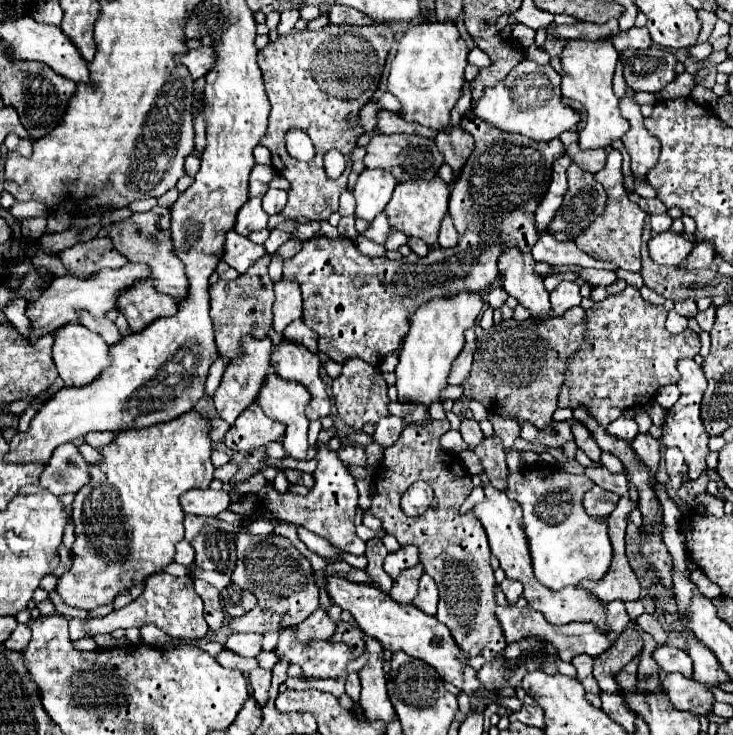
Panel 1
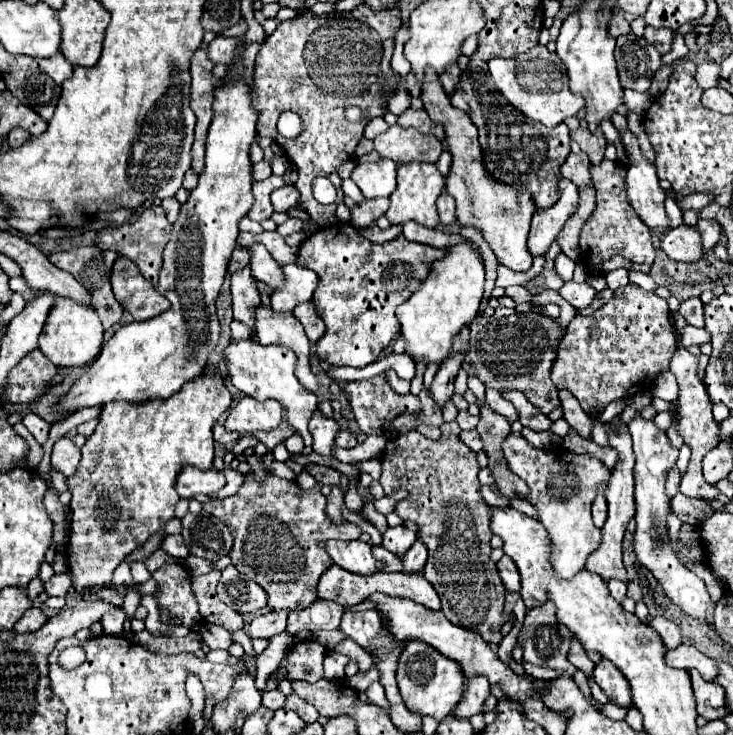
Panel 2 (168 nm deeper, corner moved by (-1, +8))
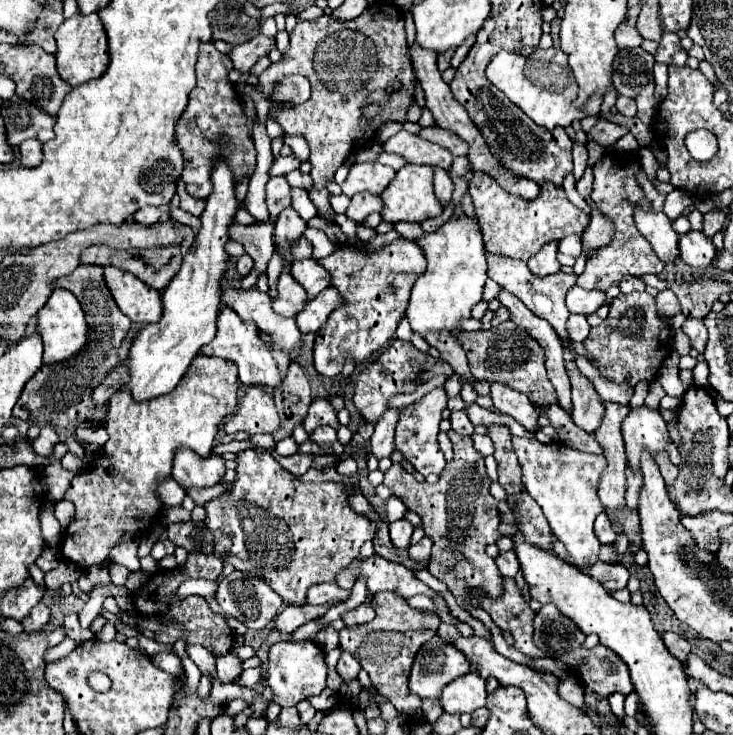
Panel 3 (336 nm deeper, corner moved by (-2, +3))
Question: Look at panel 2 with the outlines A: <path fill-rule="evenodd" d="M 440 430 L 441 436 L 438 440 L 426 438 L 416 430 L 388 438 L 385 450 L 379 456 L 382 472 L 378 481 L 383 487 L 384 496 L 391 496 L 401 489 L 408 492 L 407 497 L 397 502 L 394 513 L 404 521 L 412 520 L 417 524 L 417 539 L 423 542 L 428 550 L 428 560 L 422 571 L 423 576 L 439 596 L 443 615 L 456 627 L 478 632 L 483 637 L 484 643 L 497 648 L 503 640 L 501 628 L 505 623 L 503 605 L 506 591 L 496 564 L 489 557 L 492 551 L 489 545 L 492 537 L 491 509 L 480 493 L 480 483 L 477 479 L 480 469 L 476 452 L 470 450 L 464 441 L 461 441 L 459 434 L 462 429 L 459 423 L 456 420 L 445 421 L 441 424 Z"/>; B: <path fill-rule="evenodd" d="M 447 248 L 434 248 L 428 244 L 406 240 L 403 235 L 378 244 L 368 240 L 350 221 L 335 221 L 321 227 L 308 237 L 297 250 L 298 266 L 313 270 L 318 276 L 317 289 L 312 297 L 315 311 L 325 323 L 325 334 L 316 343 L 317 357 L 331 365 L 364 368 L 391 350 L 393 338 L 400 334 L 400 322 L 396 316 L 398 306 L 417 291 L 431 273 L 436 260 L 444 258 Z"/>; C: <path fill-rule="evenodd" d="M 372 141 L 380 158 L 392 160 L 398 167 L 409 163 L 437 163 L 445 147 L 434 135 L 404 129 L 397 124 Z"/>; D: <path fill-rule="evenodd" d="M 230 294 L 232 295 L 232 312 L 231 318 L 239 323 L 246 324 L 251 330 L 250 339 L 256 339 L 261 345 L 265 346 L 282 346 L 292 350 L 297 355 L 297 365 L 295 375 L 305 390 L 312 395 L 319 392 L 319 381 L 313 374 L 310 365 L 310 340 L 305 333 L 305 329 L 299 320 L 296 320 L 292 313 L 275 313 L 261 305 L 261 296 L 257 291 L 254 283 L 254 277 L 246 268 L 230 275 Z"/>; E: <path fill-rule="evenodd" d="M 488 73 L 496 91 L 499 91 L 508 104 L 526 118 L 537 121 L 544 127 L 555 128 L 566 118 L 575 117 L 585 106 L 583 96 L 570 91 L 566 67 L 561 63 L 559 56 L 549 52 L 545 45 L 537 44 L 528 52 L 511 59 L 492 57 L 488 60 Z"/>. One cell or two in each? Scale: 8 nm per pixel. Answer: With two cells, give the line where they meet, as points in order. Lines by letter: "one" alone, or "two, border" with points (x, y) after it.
A: one
B: one
C: one
D: two, border (260, 304), (254, 313), (255, 337)
E: one

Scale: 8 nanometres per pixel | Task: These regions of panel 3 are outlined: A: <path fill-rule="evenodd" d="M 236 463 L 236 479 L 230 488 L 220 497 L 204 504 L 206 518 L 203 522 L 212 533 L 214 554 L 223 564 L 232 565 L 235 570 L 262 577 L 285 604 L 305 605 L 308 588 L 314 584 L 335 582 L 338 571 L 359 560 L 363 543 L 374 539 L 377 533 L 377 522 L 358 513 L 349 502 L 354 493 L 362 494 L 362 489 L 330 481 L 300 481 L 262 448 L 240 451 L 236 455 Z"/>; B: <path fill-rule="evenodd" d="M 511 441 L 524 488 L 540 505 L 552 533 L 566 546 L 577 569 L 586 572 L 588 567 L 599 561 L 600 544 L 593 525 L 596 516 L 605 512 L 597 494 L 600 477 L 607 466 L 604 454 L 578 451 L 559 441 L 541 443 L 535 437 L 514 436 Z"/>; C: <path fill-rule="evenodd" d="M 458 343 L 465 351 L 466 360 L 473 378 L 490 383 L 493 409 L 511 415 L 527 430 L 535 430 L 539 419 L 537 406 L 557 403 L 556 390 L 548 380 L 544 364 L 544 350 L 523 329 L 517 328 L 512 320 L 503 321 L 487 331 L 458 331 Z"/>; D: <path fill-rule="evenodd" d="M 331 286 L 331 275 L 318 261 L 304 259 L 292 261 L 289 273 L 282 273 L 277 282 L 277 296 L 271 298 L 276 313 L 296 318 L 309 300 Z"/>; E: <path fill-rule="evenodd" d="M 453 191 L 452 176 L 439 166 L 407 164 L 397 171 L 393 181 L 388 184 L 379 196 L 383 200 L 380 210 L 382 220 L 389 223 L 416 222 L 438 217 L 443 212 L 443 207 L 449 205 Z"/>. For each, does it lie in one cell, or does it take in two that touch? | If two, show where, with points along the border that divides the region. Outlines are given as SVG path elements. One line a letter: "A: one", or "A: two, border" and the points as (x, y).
A: one
B: one
C: two, border (490, 383), (494, 381), (503, 382), (522, 392), (536, 406)
D: two, border (290, 272), (291, 276), (305, 290), (308, 300)
E: two, border (433, 167), (433, 191), (443, 206)

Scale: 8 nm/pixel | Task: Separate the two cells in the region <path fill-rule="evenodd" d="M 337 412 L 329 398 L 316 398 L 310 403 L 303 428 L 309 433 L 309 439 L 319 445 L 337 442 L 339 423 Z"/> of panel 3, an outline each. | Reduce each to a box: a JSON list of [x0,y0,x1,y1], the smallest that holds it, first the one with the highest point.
[[303,398,341,434],[309,424,337,445]]

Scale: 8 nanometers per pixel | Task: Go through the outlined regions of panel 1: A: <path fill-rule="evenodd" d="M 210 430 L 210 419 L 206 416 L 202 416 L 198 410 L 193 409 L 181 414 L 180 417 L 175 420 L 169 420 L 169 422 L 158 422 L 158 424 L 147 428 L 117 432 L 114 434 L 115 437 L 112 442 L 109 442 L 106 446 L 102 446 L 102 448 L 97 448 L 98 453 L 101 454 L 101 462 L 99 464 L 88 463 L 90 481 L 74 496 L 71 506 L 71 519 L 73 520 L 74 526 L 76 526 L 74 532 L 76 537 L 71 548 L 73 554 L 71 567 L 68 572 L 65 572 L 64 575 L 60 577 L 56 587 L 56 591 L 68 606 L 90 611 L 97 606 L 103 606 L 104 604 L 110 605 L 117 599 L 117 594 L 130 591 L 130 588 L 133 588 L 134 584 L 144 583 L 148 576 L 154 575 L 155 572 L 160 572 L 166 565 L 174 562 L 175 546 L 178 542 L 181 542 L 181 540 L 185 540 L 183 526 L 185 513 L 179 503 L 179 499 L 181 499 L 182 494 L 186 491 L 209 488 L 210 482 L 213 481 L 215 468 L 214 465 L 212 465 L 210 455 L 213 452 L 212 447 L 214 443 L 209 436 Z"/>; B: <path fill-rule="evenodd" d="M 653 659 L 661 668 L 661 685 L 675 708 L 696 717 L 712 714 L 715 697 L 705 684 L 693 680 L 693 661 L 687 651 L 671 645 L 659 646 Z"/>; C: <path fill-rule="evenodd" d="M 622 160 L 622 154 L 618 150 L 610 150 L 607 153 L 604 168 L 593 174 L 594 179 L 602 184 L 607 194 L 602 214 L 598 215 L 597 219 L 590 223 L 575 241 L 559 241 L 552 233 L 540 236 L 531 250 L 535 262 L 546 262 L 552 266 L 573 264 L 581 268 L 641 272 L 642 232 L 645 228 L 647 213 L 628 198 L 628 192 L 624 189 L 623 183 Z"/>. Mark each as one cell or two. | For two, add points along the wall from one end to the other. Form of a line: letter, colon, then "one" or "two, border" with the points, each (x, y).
A: one
B: two, border (662, 674), (665, 672), (679, 672), (692, 679)
C: two, border (575, 241), (575, 245), (588, 255), (593, 258), (613, 262), (619, 268)

